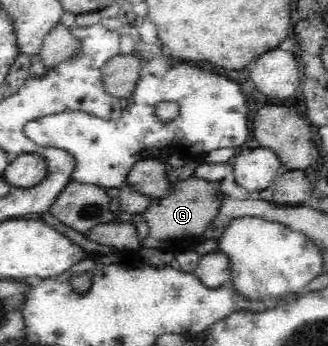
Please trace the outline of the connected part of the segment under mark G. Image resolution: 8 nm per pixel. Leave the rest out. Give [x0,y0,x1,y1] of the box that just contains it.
[142,176,222,250]

